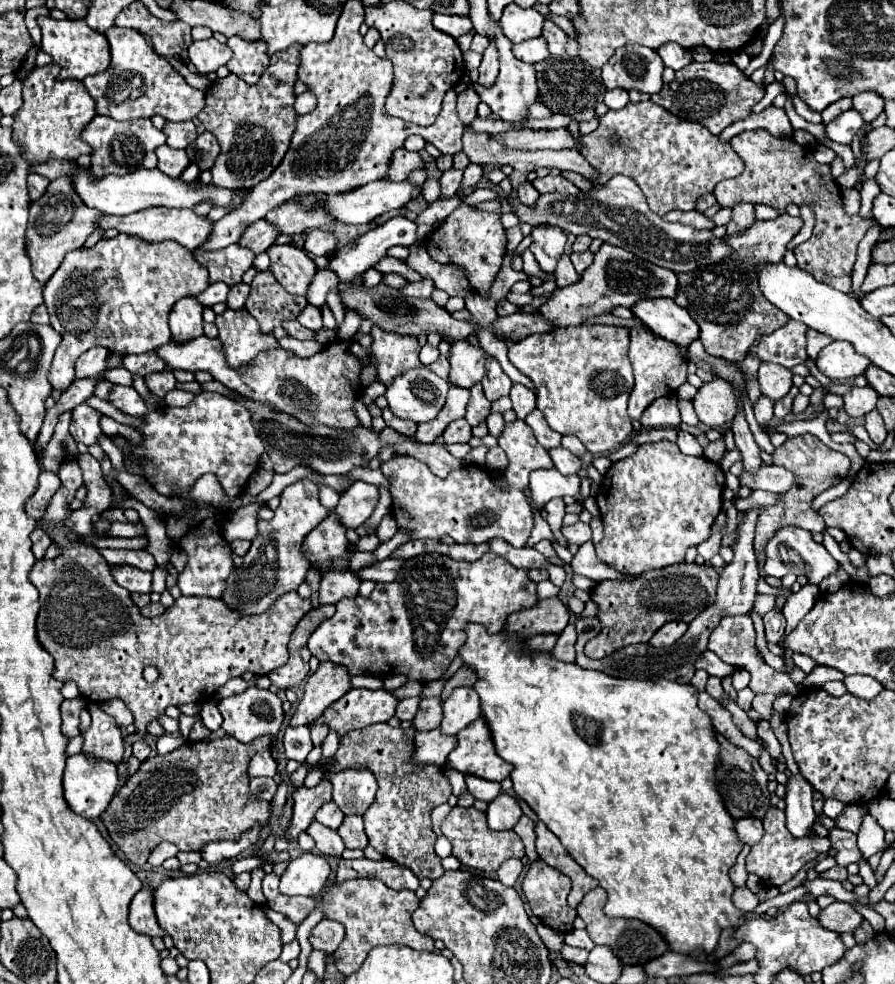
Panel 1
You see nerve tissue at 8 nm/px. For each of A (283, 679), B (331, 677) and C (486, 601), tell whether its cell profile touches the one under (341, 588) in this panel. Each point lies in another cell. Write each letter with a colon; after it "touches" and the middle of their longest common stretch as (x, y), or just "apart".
A: touches (328, 603)
B: apart
C: touches (345, 598)

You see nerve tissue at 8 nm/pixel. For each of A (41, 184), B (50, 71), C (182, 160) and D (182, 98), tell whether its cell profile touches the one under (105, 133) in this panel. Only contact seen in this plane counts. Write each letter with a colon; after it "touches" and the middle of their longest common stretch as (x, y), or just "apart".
A: apart
B: touches (82, 139)
C: touches (156, 154)
D: touches (122, 120)

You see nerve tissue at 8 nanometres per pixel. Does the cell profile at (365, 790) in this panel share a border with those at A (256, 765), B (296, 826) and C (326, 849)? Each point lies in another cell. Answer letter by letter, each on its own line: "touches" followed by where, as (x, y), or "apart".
A: apart
B: touches (331, 788)
C: apart

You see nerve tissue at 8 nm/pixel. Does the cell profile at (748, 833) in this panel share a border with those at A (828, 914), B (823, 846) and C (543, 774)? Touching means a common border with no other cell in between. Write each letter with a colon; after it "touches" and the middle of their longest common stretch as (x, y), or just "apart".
A: apart
B: touches (762, 835)
C: touches (737, 834)

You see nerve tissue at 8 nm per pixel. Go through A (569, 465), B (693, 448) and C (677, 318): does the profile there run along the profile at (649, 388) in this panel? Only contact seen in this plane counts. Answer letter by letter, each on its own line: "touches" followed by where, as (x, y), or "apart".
A: apart
B: apart
C: touches (660, 337)

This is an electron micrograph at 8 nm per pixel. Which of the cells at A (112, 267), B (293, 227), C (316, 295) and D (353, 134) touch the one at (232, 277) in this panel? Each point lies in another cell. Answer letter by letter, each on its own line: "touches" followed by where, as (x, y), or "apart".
A: touches (202, 266)
B: apart
C: apart
D: touches (216, 250)

